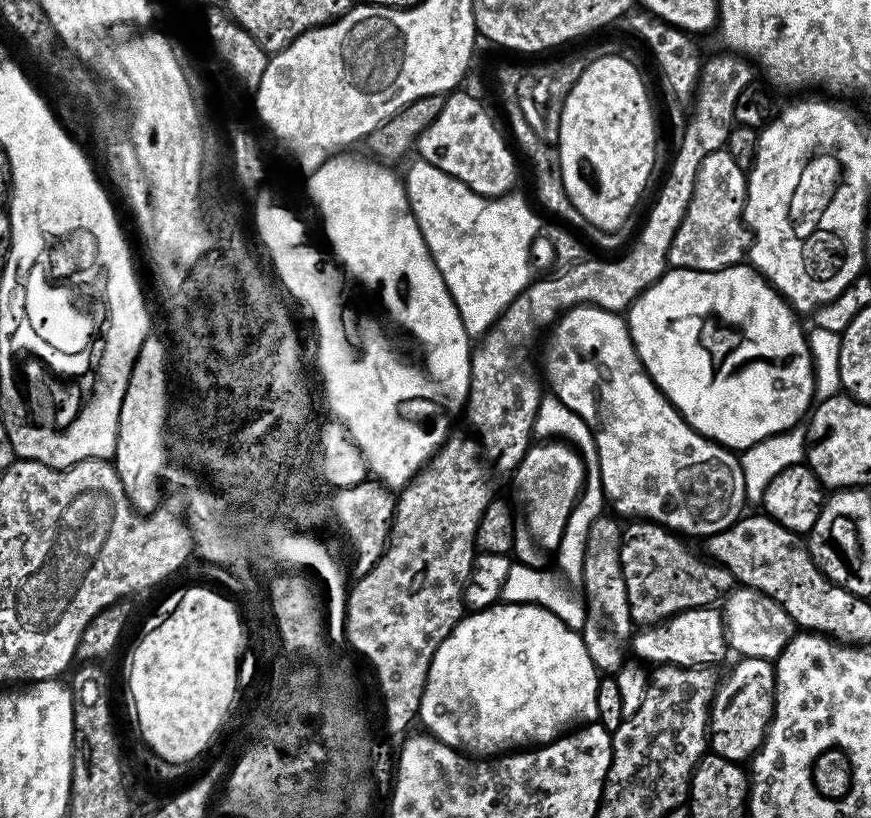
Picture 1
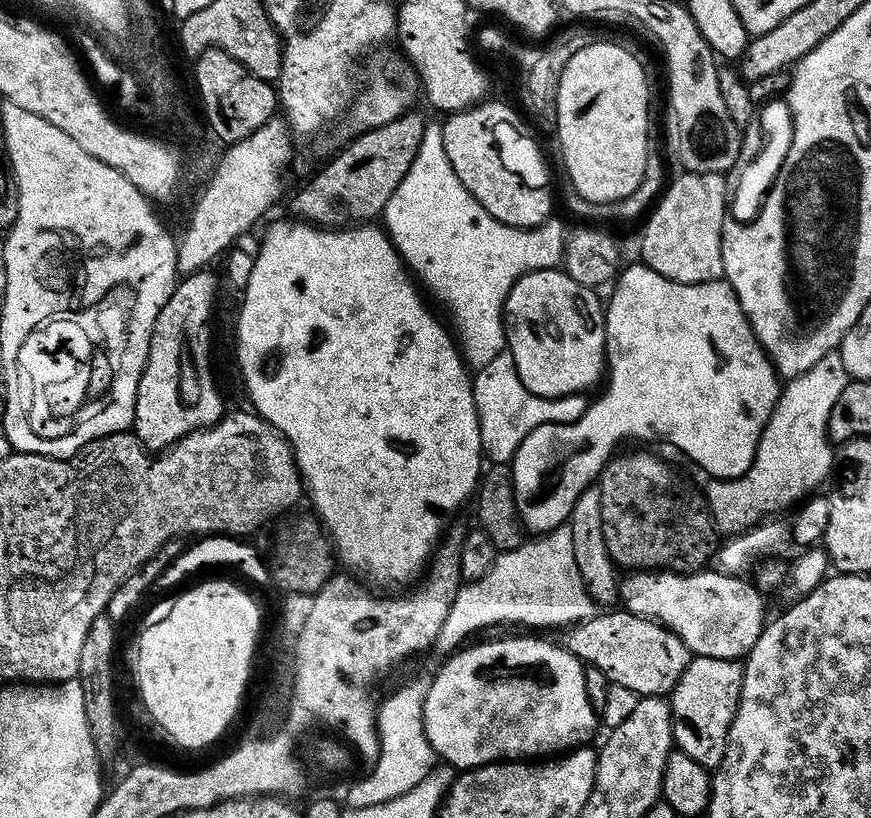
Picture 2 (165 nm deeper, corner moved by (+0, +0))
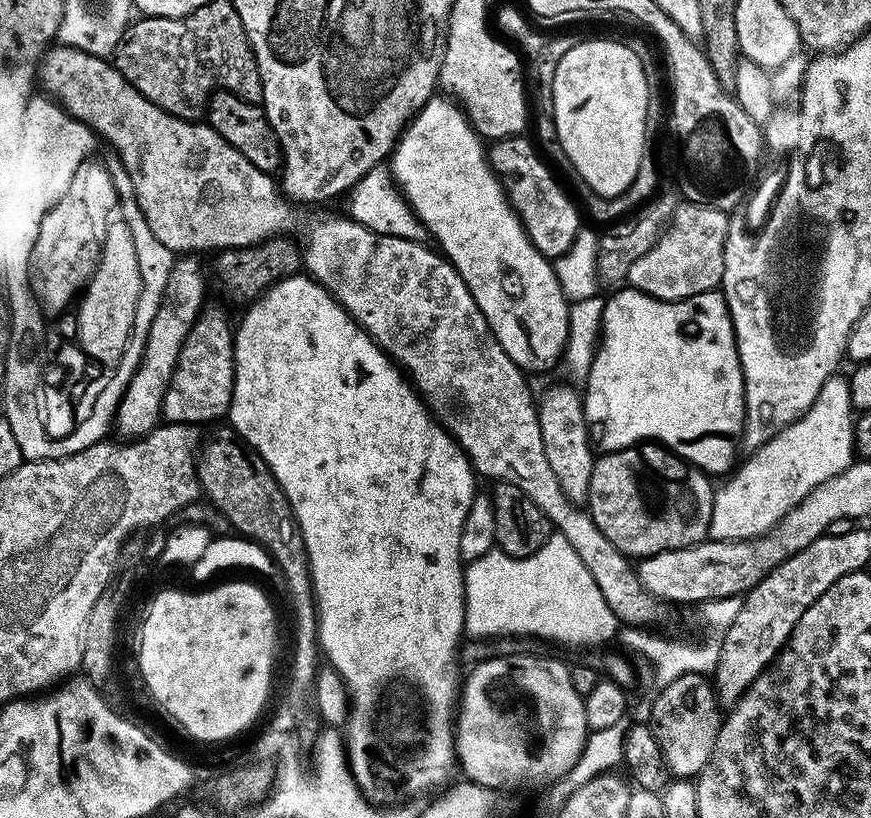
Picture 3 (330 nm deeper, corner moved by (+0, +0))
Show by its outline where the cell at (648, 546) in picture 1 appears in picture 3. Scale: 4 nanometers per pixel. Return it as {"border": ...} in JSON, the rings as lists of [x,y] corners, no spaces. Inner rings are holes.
{"border":[[[640,442],[635,446],[608,450],[605,456],[596,456],[594,470],[590,474],[590,490],[586,511],[594,526],[618,546],[618,550],[629,558],[643,558],[665,552],[671,548],[685,548],[698,544],[708,536],[712,517],[714,484],[695,464],[677,456],[670,448],[659,442]]]}

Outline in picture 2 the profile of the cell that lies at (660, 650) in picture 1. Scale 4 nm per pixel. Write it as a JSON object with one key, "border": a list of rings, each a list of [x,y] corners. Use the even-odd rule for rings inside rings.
{"border":[[[604,610],[589,620],[571,625],[563,633],[563,647],[585,665],[598,666],[598,670],[606,674],[609,684],[624,686],[637,697],[667,697],[678,678],[682,678],[690,659],[682,638],[644,616],[623,610],[612,611],[616,610]]]}

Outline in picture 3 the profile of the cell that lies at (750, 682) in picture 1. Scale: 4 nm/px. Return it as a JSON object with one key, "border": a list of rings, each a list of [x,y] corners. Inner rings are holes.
{"border":[[[684,672],[663,685],[659,691],[652,704],[650,727],[662,752],[662,758],[673,777],[695,778],[706,766],[714,750],[716,734],[722,723],[713,681],[698,672]]]}

